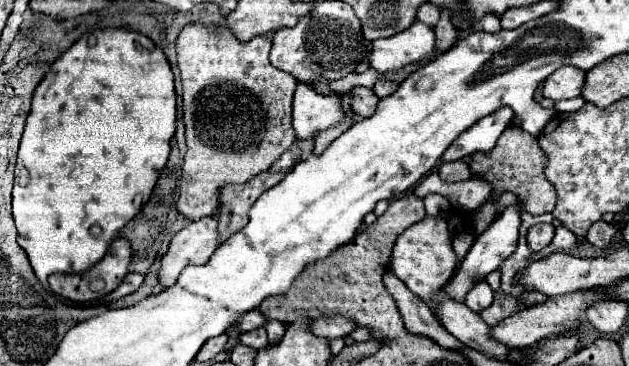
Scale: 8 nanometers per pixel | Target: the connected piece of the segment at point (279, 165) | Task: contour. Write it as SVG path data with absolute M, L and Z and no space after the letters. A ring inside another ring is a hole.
M297 139L297 143L293 143L293 147L291 147L289 151L285 151L285 153L279 157L279 161L269 169L269 173L285 175L293 165L299 163L301 153L303 153L303 151L311 151L311 149L313 149L313 139L307 139L307 141Z

